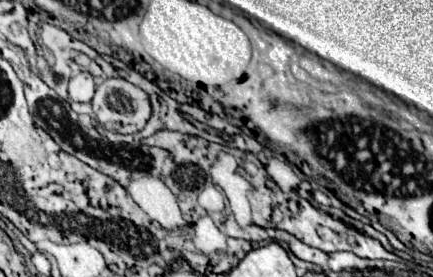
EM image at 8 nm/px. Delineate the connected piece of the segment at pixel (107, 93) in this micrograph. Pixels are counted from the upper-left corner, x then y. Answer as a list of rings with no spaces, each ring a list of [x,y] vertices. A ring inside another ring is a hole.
[[[105,79],[91,101],[97,121],[117,133],[137,133],[151,117],[149,95],[125,79]]]

